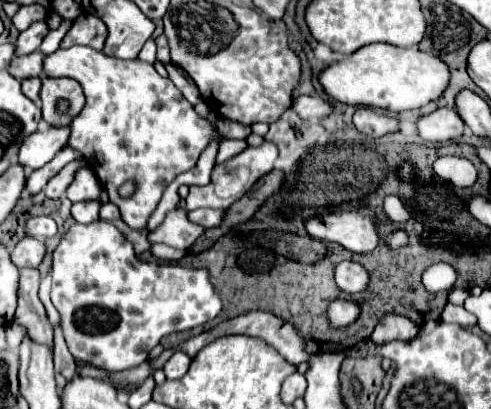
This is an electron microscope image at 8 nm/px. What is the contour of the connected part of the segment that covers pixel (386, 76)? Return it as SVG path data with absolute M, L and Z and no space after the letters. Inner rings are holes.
M370 44L346 60L328 66L320 74L320 82L326 88L330 100L352 104L384 108L390 112L406 112L422 108L432 100L438 100L450 86L450 70L438 56L426 54L418 48L396 48L390 44Z

